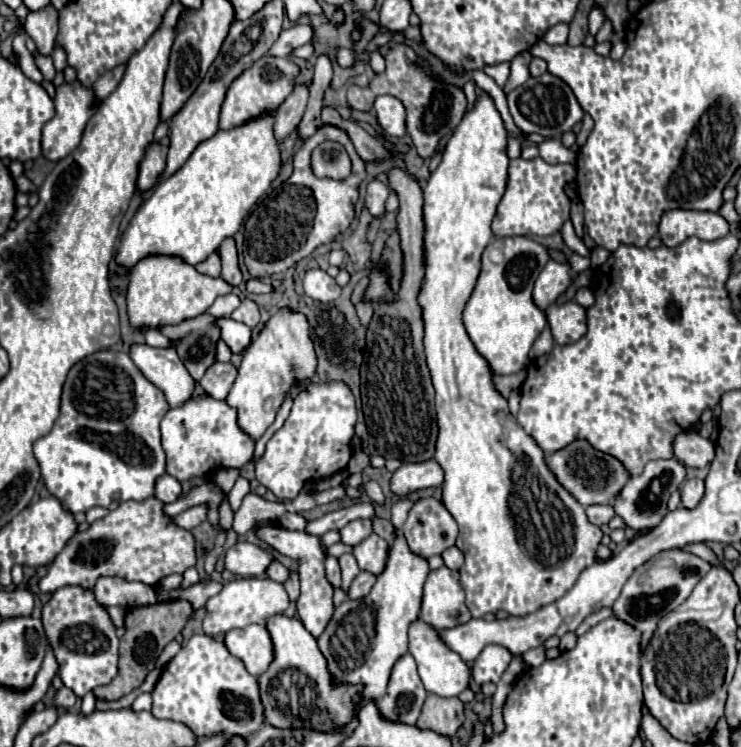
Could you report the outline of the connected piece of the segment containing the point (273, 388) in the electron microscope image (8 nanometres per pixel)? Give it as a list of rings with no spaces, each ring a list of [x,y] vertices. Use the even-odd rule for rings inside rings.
[[[280,310],[252,340],[250,348],[246,348],[238,368],[238,378],[226,396],[226,402],[238,412],[238,426],[252,440],[260,440],[266,428],[274,422],[284,394],[290,392],[294,382],[310,380],[314,372],[316,354],[308,332],[308,320],[300,312]]]

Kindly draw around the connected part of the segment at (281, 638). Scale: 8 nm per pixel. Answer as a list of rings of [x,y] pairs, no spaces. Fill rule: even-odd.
[[[278,614],[268,620],[266,628],[276,652],[270,668],[258,678],[266,722],[276,728],[334,728],[334,724],[346,724],[346,720],[350,720],[350,708],[354,708],[358,688],[346,688],[346,684],[332,686],[330,674],[326,672],[326,660],[318,652],[316,638],[300,620]]]

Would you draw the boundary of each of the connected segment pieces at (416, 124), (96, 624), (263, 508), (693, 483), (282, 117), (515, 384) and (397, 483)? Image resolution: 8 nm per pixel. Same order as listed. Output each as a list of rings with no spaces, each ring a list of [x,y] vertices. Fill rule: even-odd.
[[[394,44],[386,52],[386,70],[382,74],[376,74],[366,88],[350,86],[346,92],[348,106],[352,110],[370,112],[374,106],[374,100],[382,94],[396,96],[406,112],[408,112],[408,134],[416,146],[416,152],[422,158],[430,158],[438,146],[454,132],[454,128],[460,124],[464,112],[466,112],[466,96],[464,90],[454,84],[444,84],[432,76],[432,70],[424,66],[422,58],[416,56],[416,52],[410,46]]]
[[[78,586],[56,590],[42,608],[42,624],[60,664],[58,674],[64,686],[74,690],[76,696],[86,696],[86,692],[94,690],[96,686],[112,682],[118,672],[116,628],[106,610],[94,600],[92,592]]]
[[[246,494],[240,508],[234,512],[232,530],[242,536],[248,530],[252,530],[258,520],[278,520],[284,512],[284,502],[268,502],[256,494]]]
[[[700,478],[686,480],[682,490],[680,490],[680,496],[682,496],[682,506],[684,508],[694,508],[704,496],[704,480],[700,480]]]
[[[296,86],[294,92],[284,100],[282,108],[278,110],[274,118],[274,138],[278,144],[282,144],[288,134],[298,126],[308,102],[308,88],[306,86]]]
[[[526,370],[518,372],[518,374],[510,374],[510,376],[494,376],[494,386],[504,398],[508,398],[514,388],[520,388],[524,378],[526,378]]]
[[[426,460],[422,464],[404,464],[390,478],[390,490],[396,496],[408,496],[416,490],[440,486],[444,472],[436,460]]]

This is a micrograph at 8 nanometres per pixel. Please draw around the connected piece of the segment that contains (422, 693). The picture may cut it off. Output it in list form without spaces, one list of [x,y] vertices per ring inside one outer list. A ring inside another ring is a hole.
[[[404,654],[392,668],[392,676],[388,682],[388,690],[384,694],[382,700],[378,700],[378,712],[382,714],[382,718],[390,720],[390,722],[402,722],[402,724],[416,724],[418,716],[420,716],[420,708],[426,700],[428,692],[416,672],[416,662],[412,654]]]

